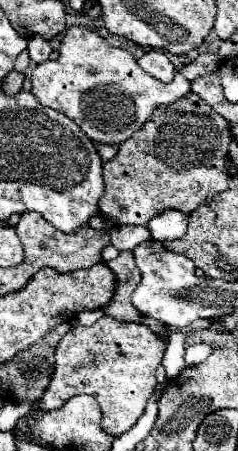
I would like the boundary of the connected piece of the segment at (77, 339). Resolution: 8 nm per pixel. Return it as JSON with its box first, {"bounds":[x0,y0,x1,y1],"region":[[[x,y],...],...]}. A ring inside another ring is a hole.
{"bounds":[37,315,167,435],"region":[[[107,315],[91,327],[75,325],[57,345],[55,373],[37,407],[55,409],[73,395],[95,395],[103,411],[101,425],[111,435],[121,435],[143,415],[143,409],[157,385],[155,369],[161,363],[165,349],[167,341],[145,325],[117,323]]]}

